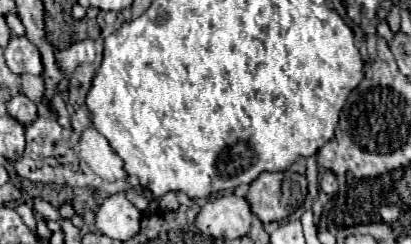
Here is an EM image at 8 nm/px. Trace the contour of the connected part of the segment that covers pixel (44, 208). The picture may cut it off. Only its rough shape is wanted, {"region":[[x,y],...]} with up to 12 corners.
{"region":[[32,198],[33,208],[45,218],[55,220],[59,210],[49,202]]}

